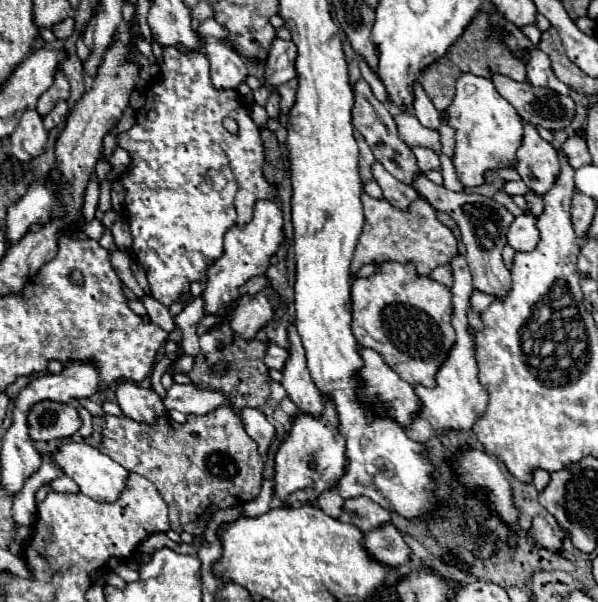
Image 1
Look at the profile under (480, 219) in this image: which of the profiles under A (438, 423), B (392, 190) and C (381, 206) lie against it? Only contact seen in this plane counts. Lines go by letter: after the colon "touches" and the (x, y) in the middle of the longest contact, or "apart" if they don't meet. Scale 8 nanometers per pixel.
A: touches (470, 272)
B: touches (414, 190)
C: touches (428, 202)

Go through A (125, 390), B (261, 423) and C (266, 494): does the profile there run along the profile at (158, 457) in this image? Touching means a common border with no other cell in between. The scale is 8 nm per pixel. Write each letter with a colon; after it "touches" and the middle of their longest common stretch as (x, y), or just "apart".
A: touches (145, 422)
B: touches (249, 435)
C: touches (258, 494)

